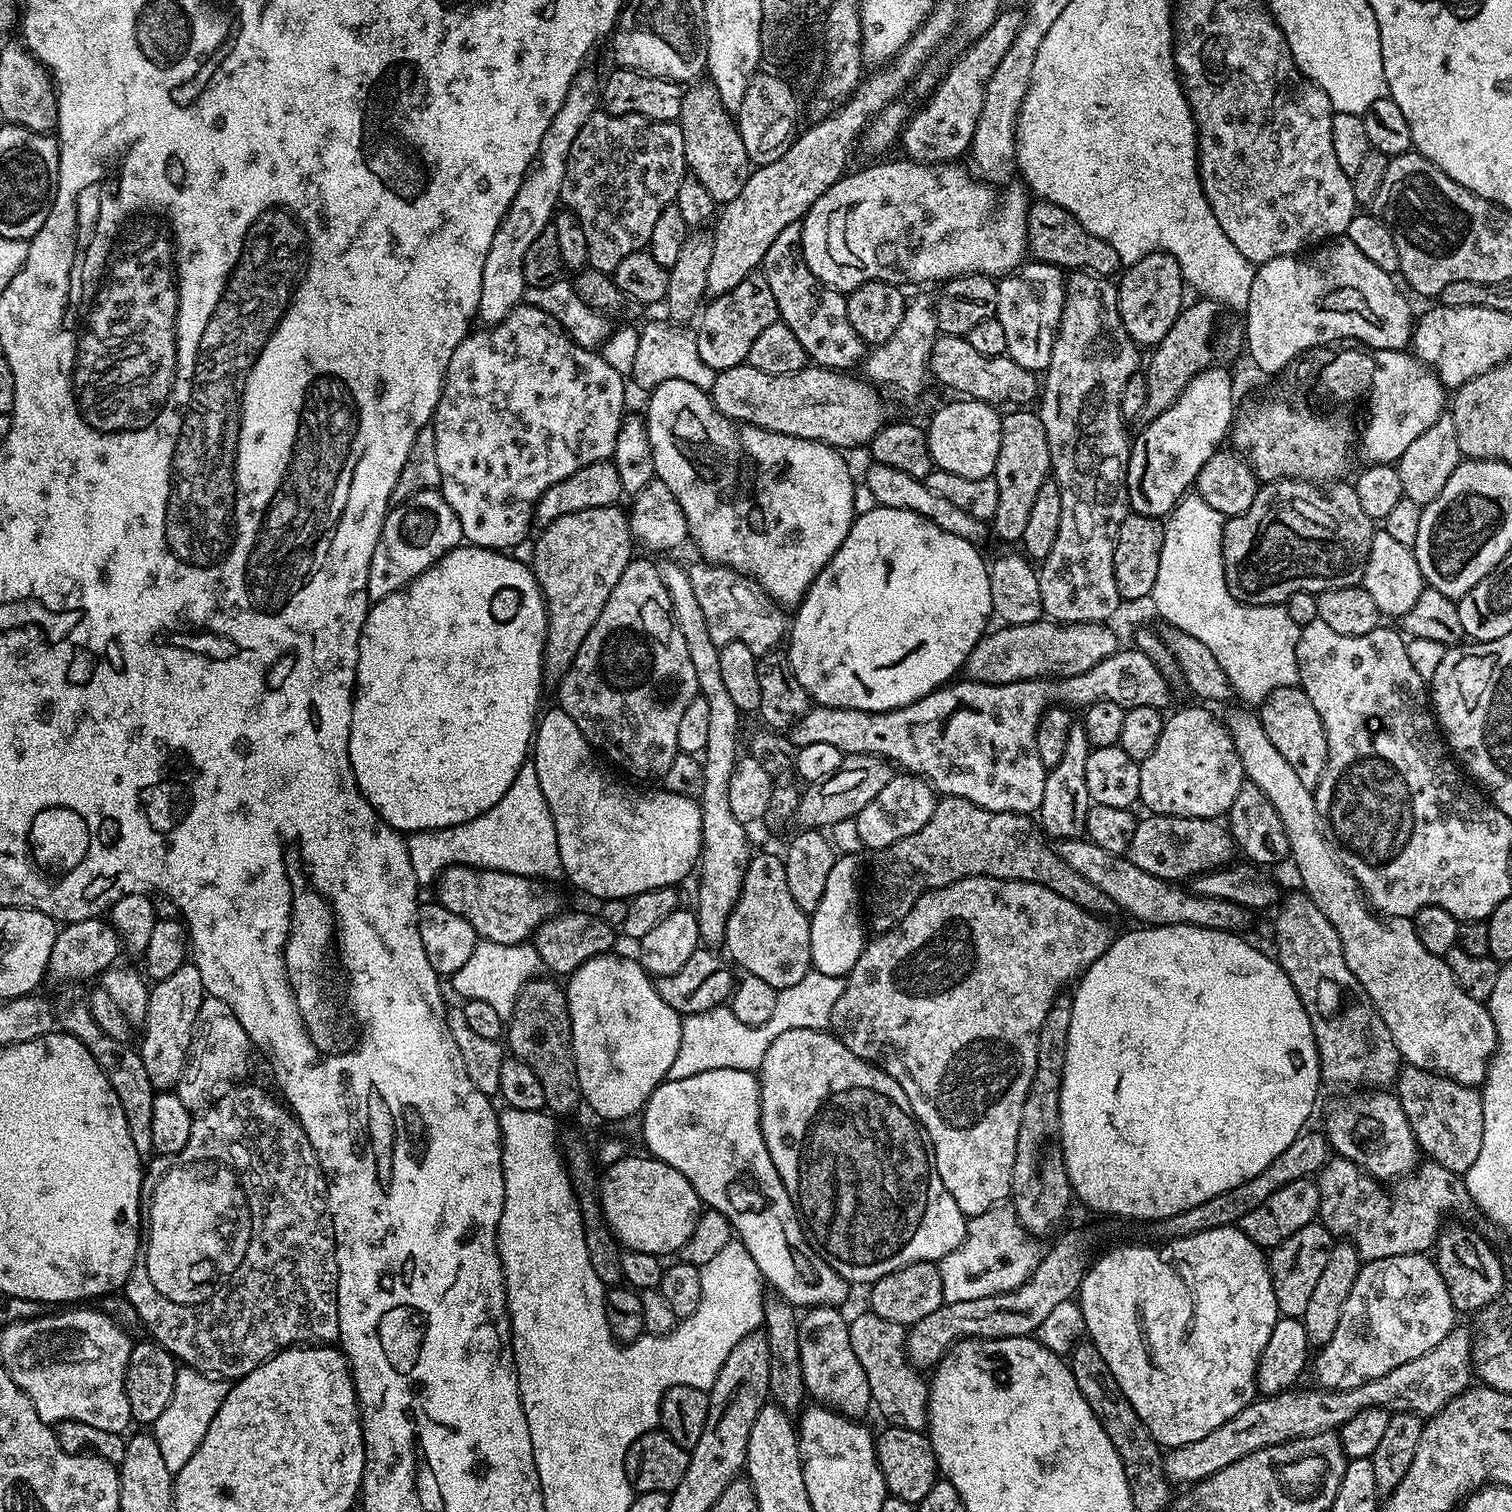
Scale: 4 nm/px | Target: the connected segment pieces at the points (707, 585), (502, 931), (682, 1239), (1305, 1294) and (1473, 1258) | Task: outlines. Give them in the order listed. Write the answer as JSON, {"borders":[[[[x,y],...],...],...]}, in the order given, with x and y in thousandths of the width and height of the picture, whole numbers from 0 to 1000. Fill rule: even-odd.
{"borders":[[[[462,372],[456,375],[454,378],[472,425],[474,427],[491,425],[496,427],[496,430],[501,435],[511,431],[515,427],[513,425],[516,423],[517,425],[520,421],[519,403],[510,397],[508,392],[501,388],[497,383],[489,379],[479,377],[475,373]]],[[[299,573],[290,580],[291,597],[295,602],[308,607],[313,612],[315,620],[324,624],[345,624],[354,617],[364,604],[367,604],[370,595],[362,584],[337,577],[323,577],[309,573]]],[[[428,763],[413,764],[407,770],[401,771],[400,775],[402,776],[400,778],[399,776],[398,782],[396,786],[396,796],[399,802],[400,810],[415,827],[440,832],[444,828],[449,829],[452,826],[456,816],[459,816],[459,811],[464,801],[463,793],[456,778],[446,774],[446,771]]],[[[868,808],[861,811],[861,813],[853,816],[851,821],[841,826],[841,850],[844,862],[847,864],[847,870],[862,871],[864,864],[869,856],[869,851],[872,851],[872,845],[874,845],[874,840],[877,840],[877,835],[880,835],[882,822],[881,815],[875,810]]],[[[956,812],[948,823],[948,833],[960,853],[960,861],[965,868],[978,868],[989,862],[995,853],[995,839],[983,820],[971,812]]]]}

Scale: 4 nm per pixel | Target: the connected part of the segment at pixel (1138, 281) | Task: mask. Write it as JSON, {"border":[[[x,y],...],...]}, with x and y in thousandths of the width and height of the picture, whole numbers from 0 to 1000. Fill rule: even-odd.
{"border":[[[761,167],[752,175],[745,175],[745,179],[740,183],[739,192],[741,213],[751,228],[764,229],[769,224],[771,224],[774,217],[778,216],[782,209],[780,203],[783,201],[784,188],[779,173],[773,167]]]}

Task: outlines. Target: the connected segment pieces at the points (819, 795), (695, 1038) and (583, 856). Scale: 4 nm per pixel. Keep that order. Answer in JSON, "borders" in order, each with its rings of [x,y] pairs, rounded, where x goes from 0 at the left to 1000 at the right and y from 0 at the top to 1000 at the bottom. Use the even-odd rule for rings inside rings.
{"borders":[[[[567,499],[559,499],[558,505],[549,515],[542,519],[535,519],[528,524],[529,532],[526,534],[526,544],[532,549],[548,549],[550,545],[556,545],[558,542],[563,543],[581,525],[591,513],[591,506],[583,500]]],[[[474,665],[468,669],[452,673],[448,697],[442,708],[442,714],[456,714],[459,710],[478,706],[497,707],[499,704],[499,681],[485,673],[483,666]]],[[[370,467],[361,471],[356,474],[353,485],[353,505],[356,520],[358,520],[358,525],[366,541],[372,579],[376,579],[376,583],[384,587],[384,591],[394,593],[398,597],[415,595],[433,587],[450,586],[457,577],[458,579],[466,560],[463,532],[441,522],[425,526],[422,522],[405,516],[404,512],[397,506],[395,495],[390,492],[385,483],[382,483],[380,475]]]]}

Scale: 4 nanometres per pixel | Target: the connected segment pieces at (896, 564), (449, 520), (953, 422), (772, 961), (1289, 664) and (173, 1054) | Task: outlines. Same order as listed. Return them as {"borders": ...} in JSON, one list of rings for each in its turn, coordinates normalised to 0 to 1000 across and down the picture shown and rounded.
{"borders":[[[[580,335],[575,339],[567,341],[563,345],[561,354],[557,361],[553,364],[553,368],[547,374],[548,379],[553,378],[553,390],[551,392],[540,392],[537,390],[532,394],[526,403],[526,411],[523,411],[522,420],[521,421],[520,433],[524,446],[529,452],[529,456],[544,468],[562,468],[570,471],[590,471],[593,468],[598,468],[605,463],[614,460],[620,455],[626,453],[630,449],[632,444],[637,442],[640,438],[642,430],[648,421],[654,417],[653,409],[657,409],[656,396],[655,396],[654,374],[651,373],[648,368],[647,362],[645,359],[635,356],[632,353],[627,353],[626,351],[621,350],[618,345],[613,344],[602,337],[587,337]]],[[[290,325],[277,325],[267,333],[261,334],[254,343],[247,369],[245,369],[244,397],[252,397],[264,389],[269,389],[270,386],[276,382],[285,373],[289,373],[296,365],[305,362],[306,357],[306,348]]],[[[632,263],[630,267],[620,271],[614,280],[614,286],[612,283],[612,293],[616,306],[621,312],[634,313],[634,316],[652,316],[657,314],[663,295],[663,275],[659,272],[661,272],[655,267],[640,263]]],[[[508,563],[504,564],[503,566],[498,565],[493,572],[492,585],[479,616],[478,624],[481,624],[481,632],[485,636],[487,634],[494,645],[504,647],[504,649],[509,649],[509,652],[515,655],[525,652],[526,650],[530,649],[537,640],[535,608],[535,604],[532,603],[528,597],[525,597],[525,591],[522,591],[522,583],[520,581],[519,569],[510,566]]],[[[786,327],[775,337],[774,344],[780,347],[776,354],[770,354],[765,384],[761,395],[767,409],[798,427],[811,444],[815,458],[821,460],[823,466],[833,467],[843,456],[855,454],[860,449],[857,425],[860,413],[857,413],[851,401],[822,399],[813,393],[808,366],[810,341],[793,328]]],[[[122,636],[118,642],[104,647],[100,651],[98,670],[94,678],[95,686],[91,690],[91,695],[99,710],[101,719],[104,721],[114,721],[119,716],[123,709],[123,702],[132,674],[132,666],[136,657],[134,652],[134,644],[131,644],[129,637]]]]}

